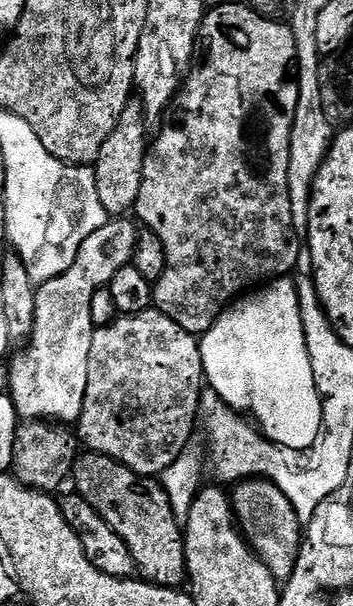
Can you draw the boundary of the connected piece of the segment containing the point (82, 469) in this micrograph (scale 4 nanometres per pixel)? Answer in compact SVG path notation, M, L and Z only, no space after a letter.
M83 453L75 460L74 483L77 494L85 497L85 501L89 501L96 513L111 526L113 533L129 545L135 570L146 582L154 583L156 587L179 589L184 586L187 579L184 528L175 520L170 499L158 478L139 475L108 455Z

